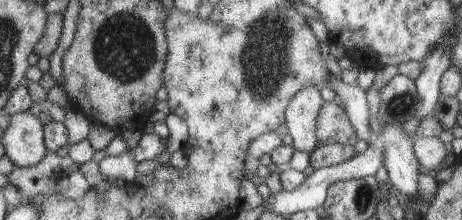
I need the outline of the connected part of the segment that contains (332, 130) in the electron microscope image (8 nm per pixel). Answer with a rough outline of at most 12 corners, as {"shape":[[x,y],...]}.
{"shape":[[325,102],[318,118],[321,145],[353,146],[358,136],[346,108]]}

